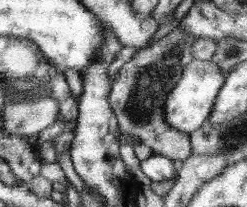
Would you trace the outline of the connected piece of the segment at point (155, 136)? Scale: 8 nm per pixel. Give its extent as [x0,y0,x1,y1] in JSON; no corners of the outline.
[108,27,194,163]

